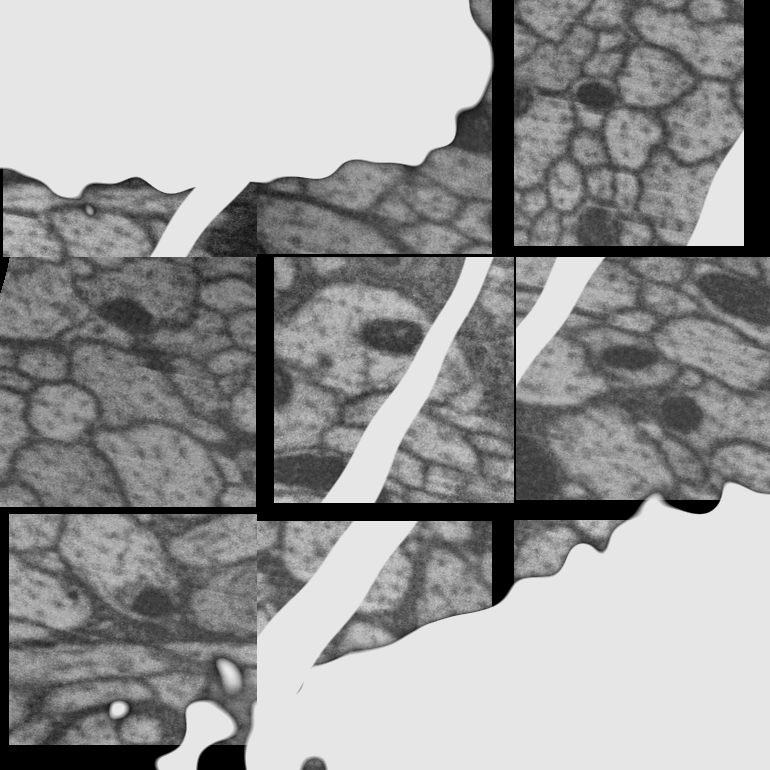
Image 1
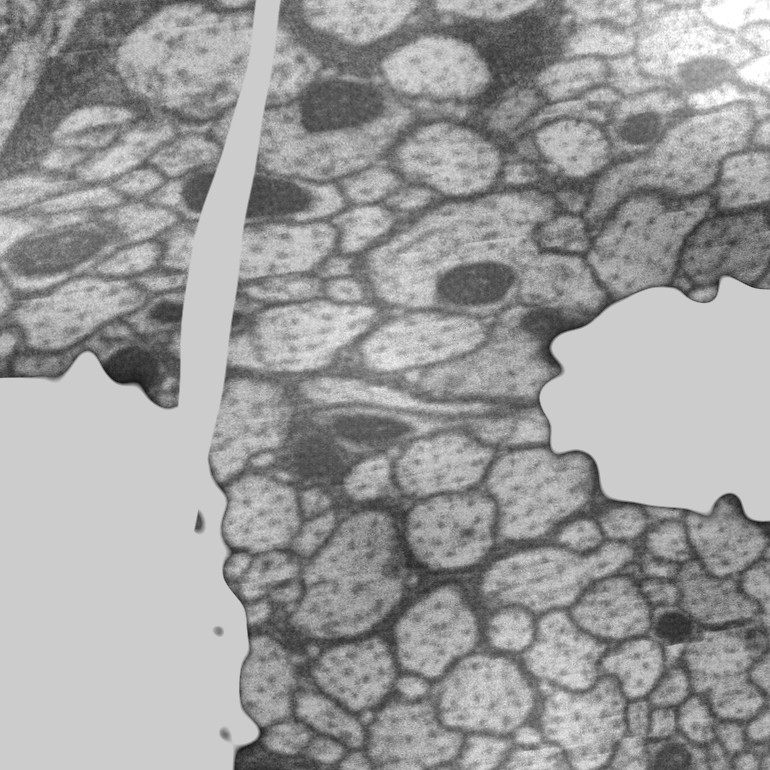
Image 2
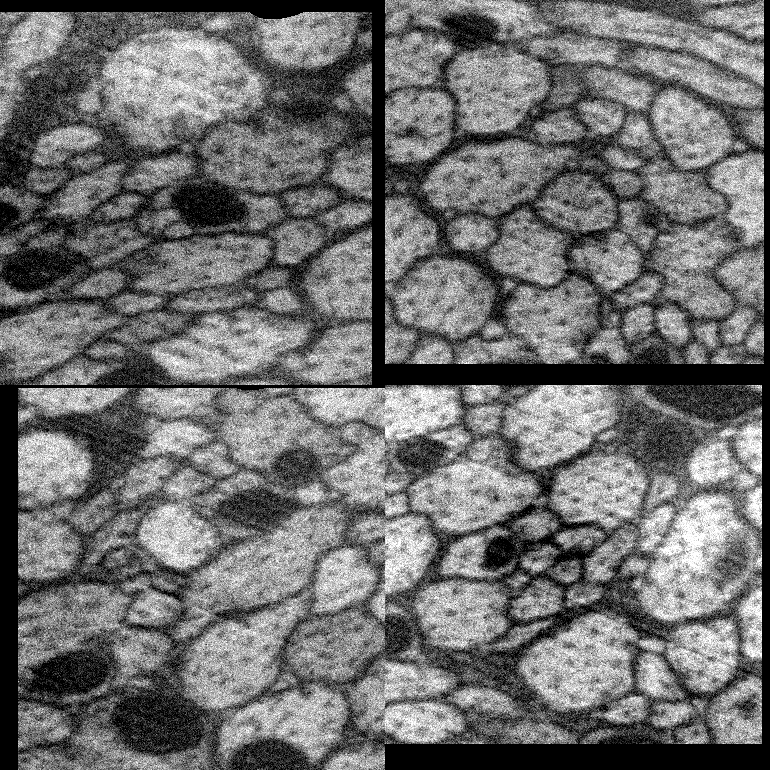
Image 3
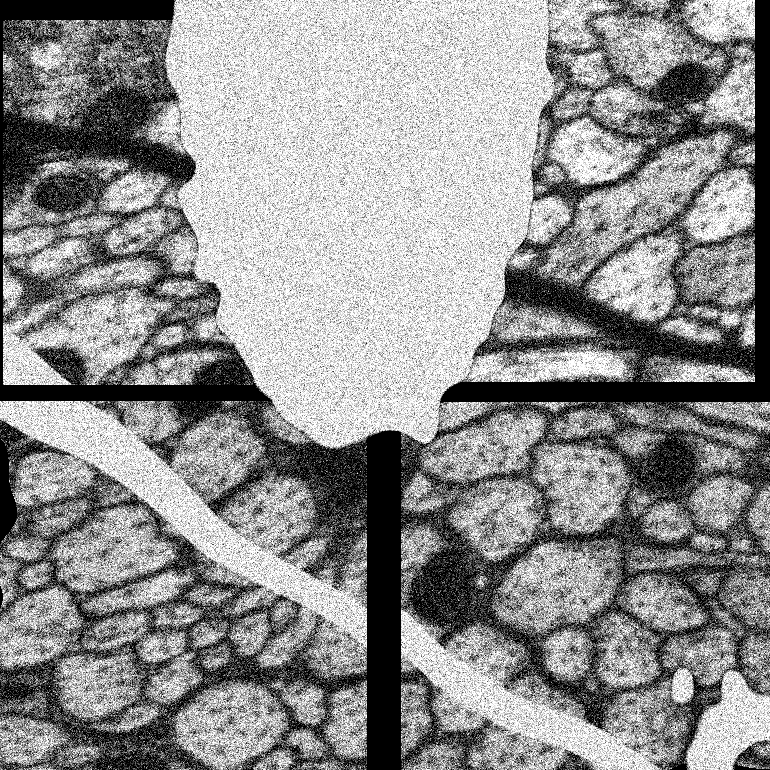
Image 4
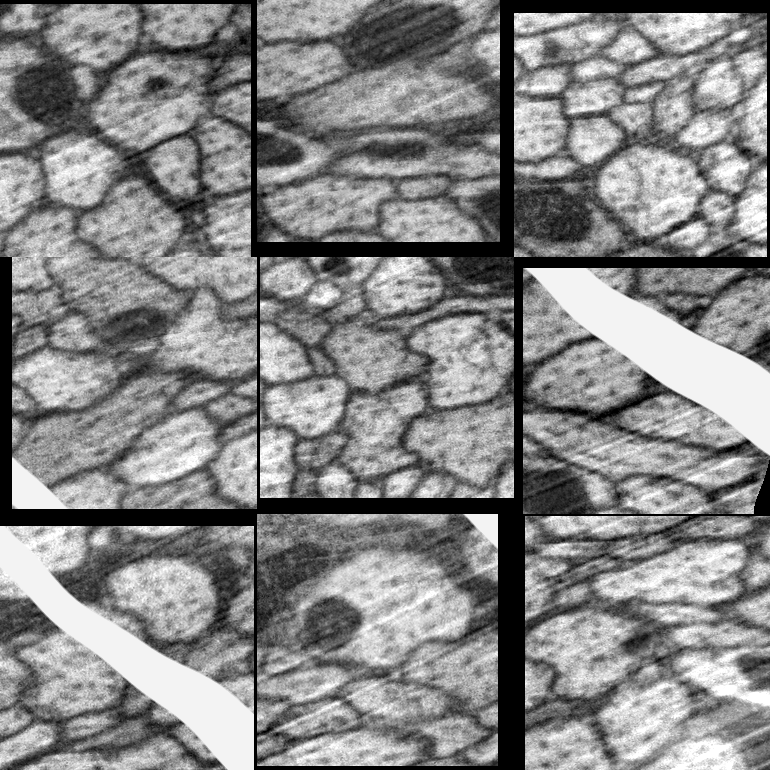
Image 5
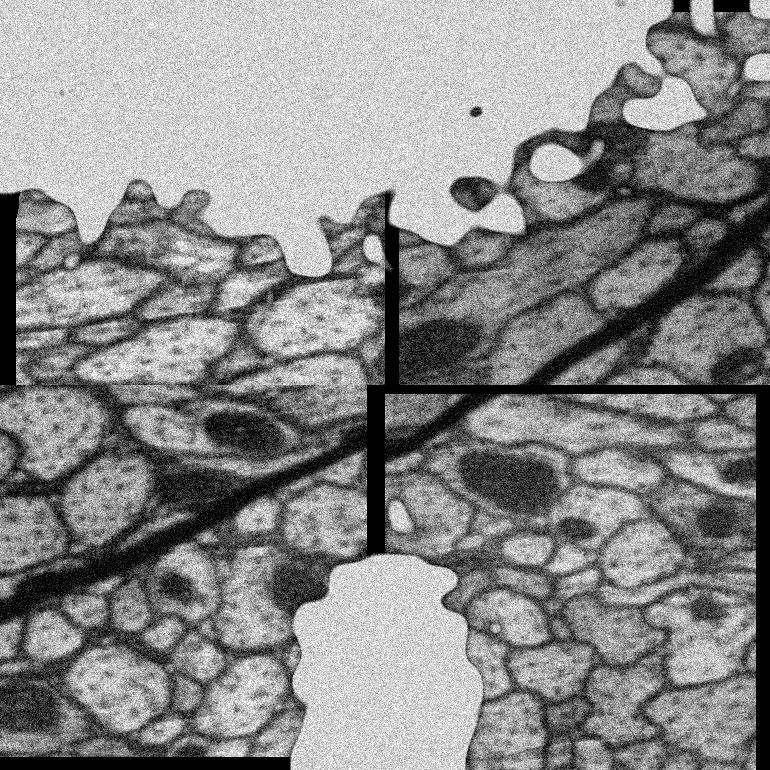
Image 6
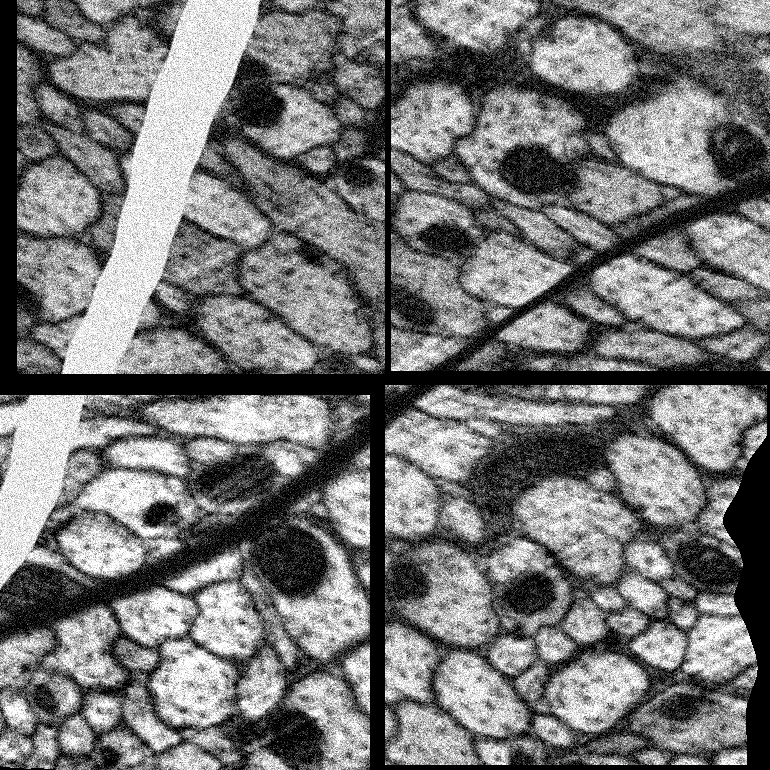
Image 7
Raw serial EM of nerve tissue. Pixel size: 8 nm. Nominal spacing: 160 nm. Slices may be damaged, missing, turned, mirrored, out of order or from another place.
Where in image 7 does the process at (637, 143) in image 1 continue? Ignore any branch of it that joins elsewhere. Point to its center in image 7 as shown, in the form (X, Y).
(143, 611)

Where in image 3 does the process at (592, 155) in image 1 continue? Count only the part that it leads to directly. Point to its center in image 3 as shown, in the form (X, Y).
(643, 291)

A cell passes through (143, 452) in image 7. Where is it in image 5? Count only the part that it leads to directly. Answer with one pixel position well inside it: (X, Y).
(669, 503)

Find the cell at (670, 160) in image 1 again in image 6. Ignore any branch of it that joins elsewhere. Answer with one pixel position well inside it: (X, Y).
(510, 735)

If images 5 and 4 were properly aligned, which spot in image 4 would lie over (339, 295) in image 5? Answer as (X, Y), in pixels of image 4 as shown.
(714, 544)

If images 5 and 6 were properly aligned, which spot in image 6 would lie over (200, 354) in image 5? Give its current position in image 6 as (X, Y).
(697, 165)

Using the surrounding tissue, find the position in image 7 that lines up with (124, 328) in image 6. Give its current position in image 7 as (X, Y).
(672, 270)

